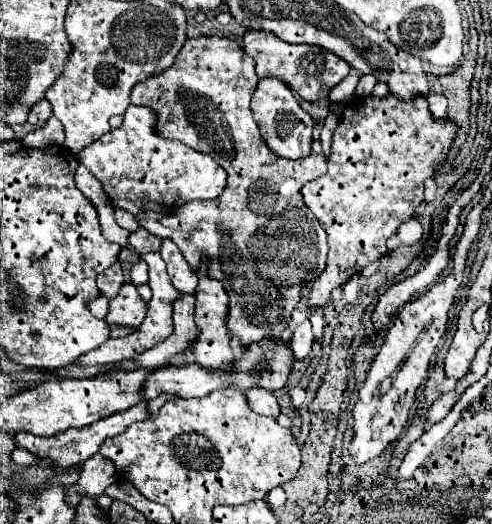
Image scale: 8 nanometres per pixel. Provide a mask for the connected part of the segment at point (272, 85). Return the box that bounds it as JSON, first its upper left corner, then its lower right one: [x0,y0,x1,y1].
[252,77,312,159]

